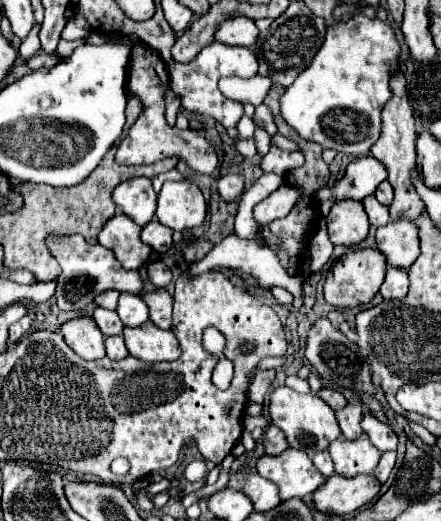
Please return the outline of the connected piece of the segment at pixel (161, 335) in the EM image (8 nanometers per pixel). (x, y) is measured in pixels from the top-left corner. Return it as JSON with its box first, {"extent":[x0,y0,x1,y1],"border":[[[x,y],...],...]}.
{"extent":[124,322,180,362],"border":[[[146,322],[138,328],[124,328],[124,342],[128,352],[144,362],[176,360],[180,356],[180,346],[176,336],[168,330]]]}

